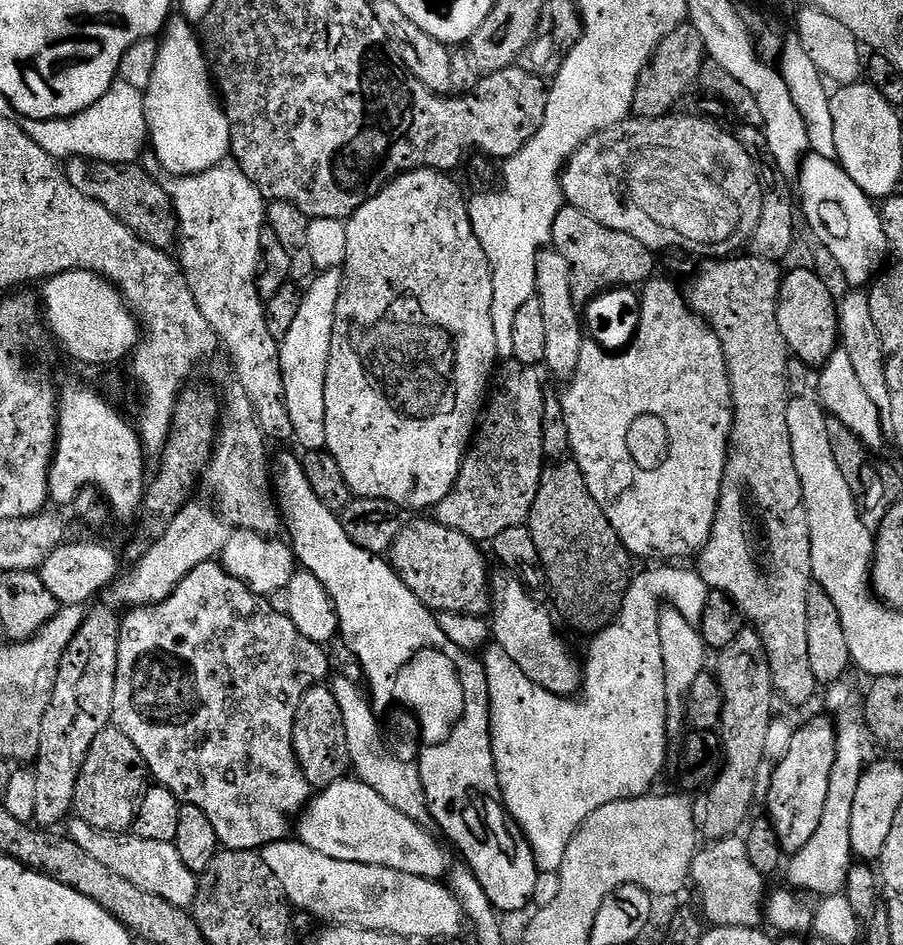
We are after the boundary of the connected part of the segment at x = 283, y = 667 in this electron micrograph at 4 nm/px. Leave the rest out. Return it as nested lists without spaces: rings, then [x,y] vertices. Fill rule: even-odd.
[[[209,562],[190,570],[186,578],[161,604],[149,604],[147,608],[134,608],[123,617],[120,624],[120,641],[118,642],[117,682],[114,686],[114,702],[111,723],[142,754],[144,764],[149,773],[154,777],[155,783],[170,791],[180,799],[181,804],[193,804],[198,806],[210,818],[214,825],[214,834],[218,834],[221,845],[227,851],[242,850],[243,852],[255,852],[266,844],[273,844],[279,840],[289,839],[294,828],[294,818],[308,807],[314,789],[310,781],[304,777],[304,771],[296,757],[296,751],[292,745],[294,734],[294,718],[302,698],[308,691],[323,685],[329,679],[328,656],[321,645],[310,642],[294,626],[294,622],[283,611],[280,612],[272,605],[271,599],[252,592],[244,584],[243,580],[230,575],[224,569],[223,563]]]

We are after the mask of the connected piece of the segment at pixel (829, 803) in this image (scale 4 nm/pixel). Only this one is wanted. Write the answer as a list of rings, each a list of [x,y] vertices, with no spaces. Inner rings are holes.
[[[843,678],[826,688],[828,708],[833,712],[831,715],[836,726],[836,757],[834,768],[830,770],[830,790],[826,793],[826,810],[822,810],[822,822],[818,822],[814,838],[810,838],[810,842],[806,842],[802,850],[791,853],[789,860],[792,861],[788,860],[786,864],[788,880],[793,884],[789,885],[801,893],[813,892],[816,898],[843,893],[848,882],[848,872],[854,866],[850,846],[850,814],[854,814],[854,794],[866,767],[864,748],[860,745],[866,740],[866,729],[861,693],[856,693],[847,682]]]

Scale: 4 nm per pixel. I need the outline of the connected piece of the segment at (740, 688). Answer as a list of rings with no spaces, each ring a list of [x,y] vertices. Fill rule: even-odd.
[[[745,626],[730,646],[719,649],[717,656],[720,657],[716,660],[714,675],[724,699],[718,729],[722,767],[715,780],[707,785],[708,797],[704,800],[704,832],[712,842],[735,836],[741,831],[740,827],[745,827],[744,819],[752,808],[752,800],[757,799],[755,778],[765,753],[766,733],[774,719],[774,689],[768,655],[756,629]]]

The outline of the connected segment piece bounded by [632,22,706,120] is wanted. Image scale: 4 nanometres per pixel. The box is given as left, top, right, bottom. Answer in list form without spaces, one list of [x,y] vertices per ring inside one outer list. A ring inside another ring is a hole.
[[[691,22],[678,25],[656,47],[651,60],[638,78],[632,103],[635,115],[646,120],[669,115],[679,105],[682,94],[686,94],[695,85],[692,83],[700,80],[700,71],[704,69],[705,63],[704,43],[698,30],[694,30]]]

